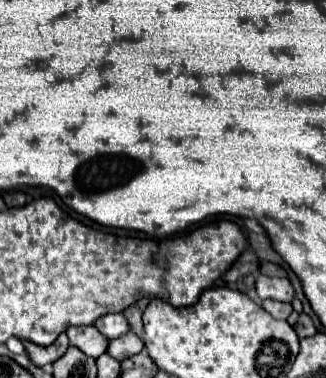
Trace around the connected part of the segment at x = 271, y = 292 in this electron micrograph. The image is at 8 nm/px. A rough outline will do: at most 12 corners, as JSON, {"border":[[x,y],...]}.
{"border":[[259,276],[261,300],[291,302],[295,292],[287,278]]}

